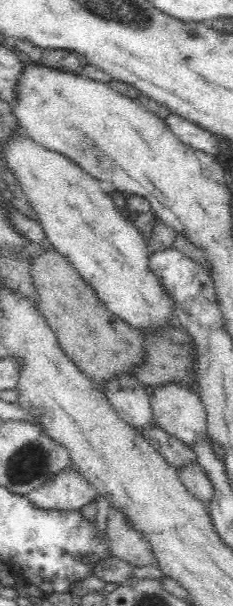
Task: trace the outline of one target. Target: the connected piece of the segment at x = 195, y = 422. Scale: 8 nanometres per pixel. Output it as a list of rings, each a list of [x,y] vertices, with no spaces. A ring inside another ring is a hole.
[[[169,383],[154,387],[154,392],[150,397],[156,424],[167,434],[179,439],[181,444],[191,448],[207,438],[206,408],[196,391],[189,389],[187,385]]]

